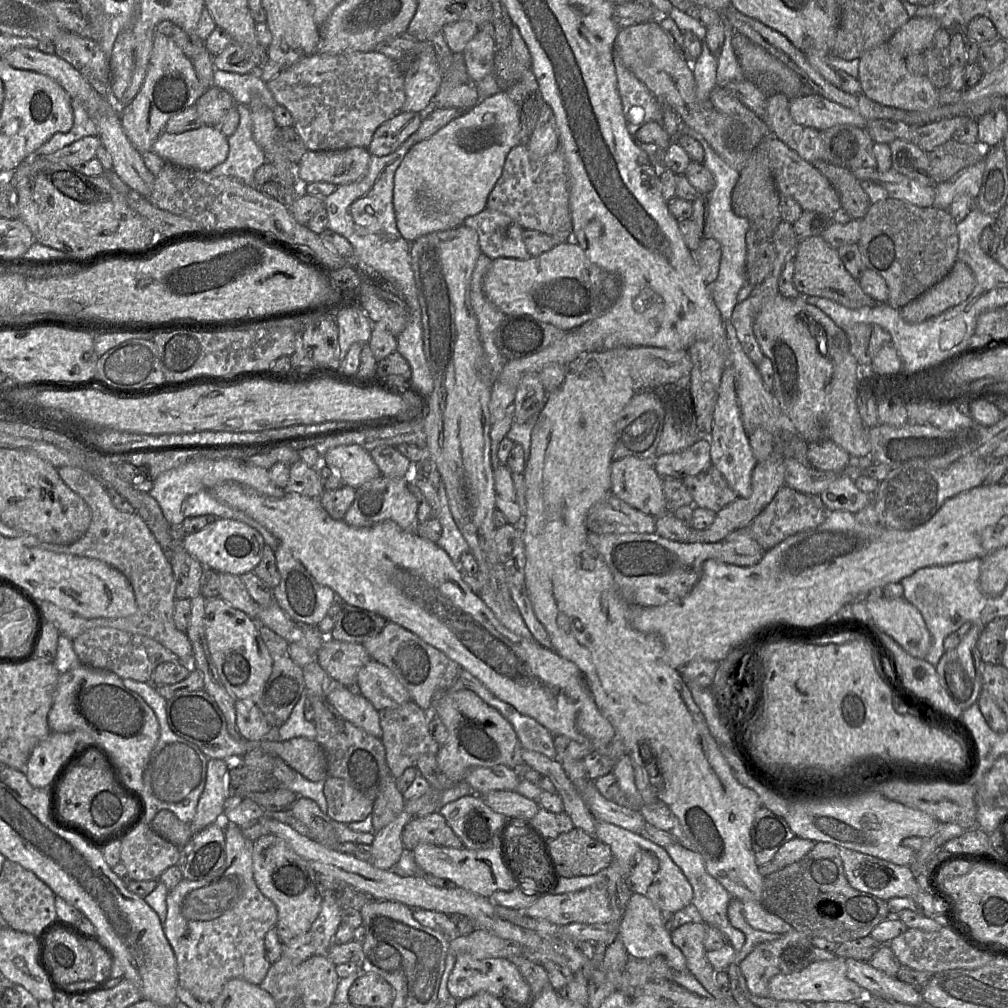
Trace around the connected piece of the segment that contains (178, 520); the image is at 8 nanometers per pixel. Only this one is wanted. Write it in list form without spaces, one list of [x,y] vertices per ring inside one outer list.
[[[192,458],[179,467],[167,470],[155,478],[149,495],[157,501],[165,519],[172,527],[180,527],[185,518],[193,516],[209,514],[217,518],[229,518],[244,522],[257,530],[262,535],[265,544],[275,550],[280,543],[263,525],[244,512],[232,508],[214,497],[212,489],[224,482],[237,482],[254,489],[260,494],[276,498],[283,497],[285,494],[283,488],[276,486],[272,482],[269,469],[252,464],[245,464],[244,461],[231,458]]]

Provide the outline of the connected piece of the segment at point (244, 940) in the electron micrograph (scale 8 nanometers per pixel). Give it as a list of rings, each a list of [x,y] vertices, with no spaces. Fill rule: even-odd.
[[[234,823],[226,825],[224,835],[224,866],[211,879],[183,879],[170,890],[163,925],[176,957],[179,985],[210,1003],[231,979],[261,984],[271,966],[265,953],[265,936],[278,920],[276,906],[259,891],[254,881],[253,842],[245,838]]]

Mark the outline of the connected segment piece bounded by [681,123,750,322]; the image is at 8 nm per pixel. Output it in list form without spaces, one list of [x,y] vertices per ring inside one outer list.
[[[682,123],[681,133],[688,134],[702,145],[704,149],[703,164],[714,177],[714,188],[693,202],[692,219],[701,229],[703,238],[713,238],[721,246],[719,274],[715,282],[710,285],[710,290],[712,291],[714,302],[721,313],[721,318],[723,321],[731,322],[733,310],[738,303],[738,292],[743,286],[748,284],[746,275],[747,246],[745,237],[750,228],[750,222],[745,218],[737,216],[732,206],[732,192],[739,179],[740,172],[730,167],[697,131],[688,128]]]

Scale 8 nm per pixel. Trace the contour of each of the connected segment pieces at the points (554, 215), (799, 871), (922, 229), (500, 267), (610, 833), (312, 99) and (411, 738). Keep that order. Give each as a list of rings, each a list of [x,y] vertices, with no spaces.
[[[527,145],[514,147],[507,155],[501,177],[489,194],[487,207],[501,212],[524,230],[537,230],[548,235],[555,234],[559,228],[565,228],[569,233],[573,230],[570,211],[569,179],[565,159],[558,149],[540,159],[532,159]]]
[[[815,842],[813,849],[799,861],[764,877],[762,904],[806,936],[825,938],[836,944],[866,937],[877,924],[890,917],[885,900],[851,887],[844,873],[840,847],[828,842]]]
[[[888,197],[871,204],[861,222],[861,235],[857,244],[862,260],[866,268],[875,271],[886,281],[889,290],[889,298],[886,303],[892,308],[902,308],[940,282],[950,273],[958,260],[958,224],[948,210],[934,206],[919,207],[903,200]]]
[[[579,243],[557,246],[527,260],[493,259],[483,279],[486,297],[507,316],[529,316],[569,331],[605,314],[621,292],[619,277],[592,263]]]
[[[600,820],[595,822],[595,837],[610,846],[614,859],[624,869],[624,877],[632,891],[650,899],[664,915],[674,914],[692,903],[693,888],[665,847],[640,834]]]
[[[378,51],[352,53],[346,55],[322,55],[315,53],[305,56],[293,65],[281,69],[278,75],[267,83],[267,87],[280,106],[287,108],[294,118],[294,127],[301,136],[305,146],[310,151],[334,151],[353,147],[369,147],[376,129],[401,112],[406,99],[403,67]]]
[[[412,700],[395,708],[385,708],[379,712],[382,728],[380,738],[385,747],[386,760],[392,776],[397,780],[409,767],[416,767],[418,758],[426,753],[436,755],[440,749],[429,730],[430,714]]]

